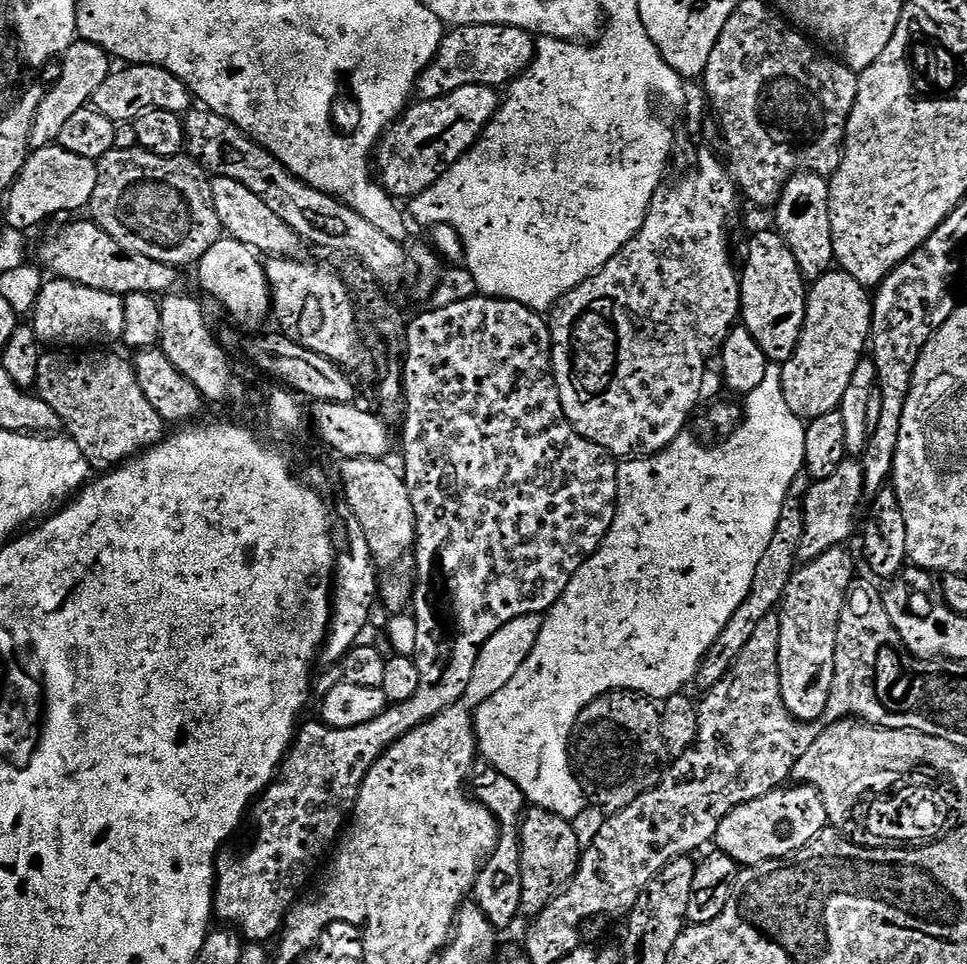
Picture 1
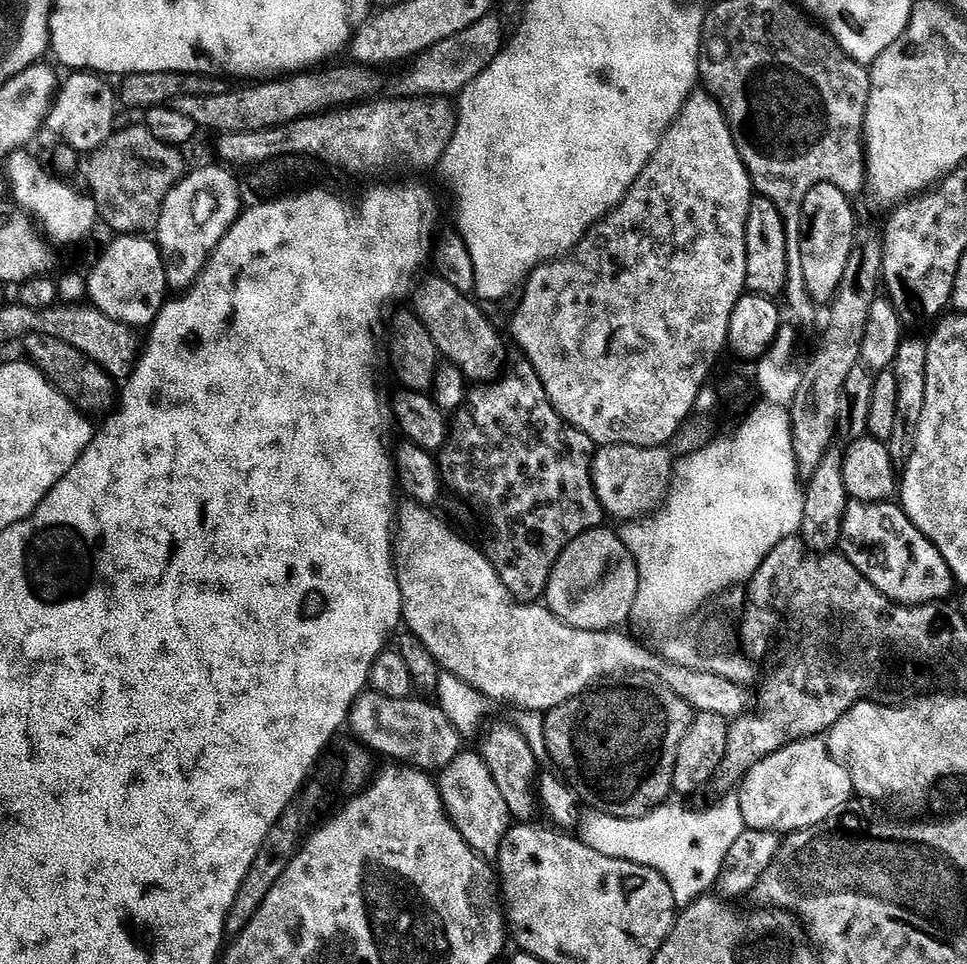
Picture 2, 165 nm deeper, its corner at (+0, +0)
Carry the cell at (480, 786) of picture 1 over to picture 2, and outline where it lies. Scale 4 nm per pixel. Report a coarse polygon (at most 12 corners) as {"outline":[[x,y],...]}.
{"outline":[[461,750],[438,776],[468,846],[495,861],[510,817],[479,751]]}

